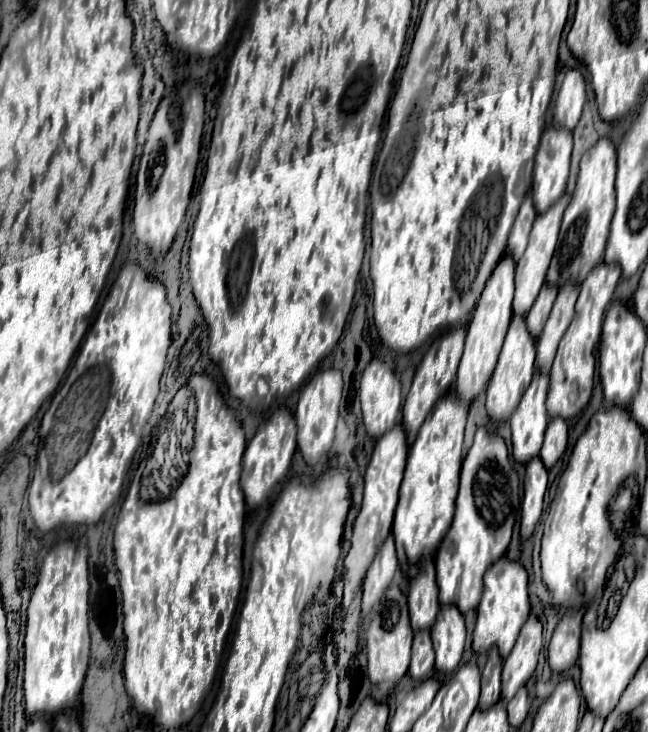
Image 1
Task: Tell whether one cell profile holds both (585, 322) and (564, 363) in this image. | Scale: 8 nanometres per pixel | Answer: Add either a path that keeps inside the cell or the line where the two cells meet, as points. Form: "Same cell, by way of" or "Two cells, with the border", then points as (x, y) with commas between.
Same cell, by way of (572, 342)

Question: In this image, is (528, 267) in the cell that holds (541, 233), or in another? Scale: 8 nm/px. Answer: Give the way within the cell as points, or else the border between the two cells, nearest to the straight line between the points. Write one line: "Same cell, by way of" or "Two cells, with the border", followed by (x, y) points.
Same cell, by way of (533, 250)

